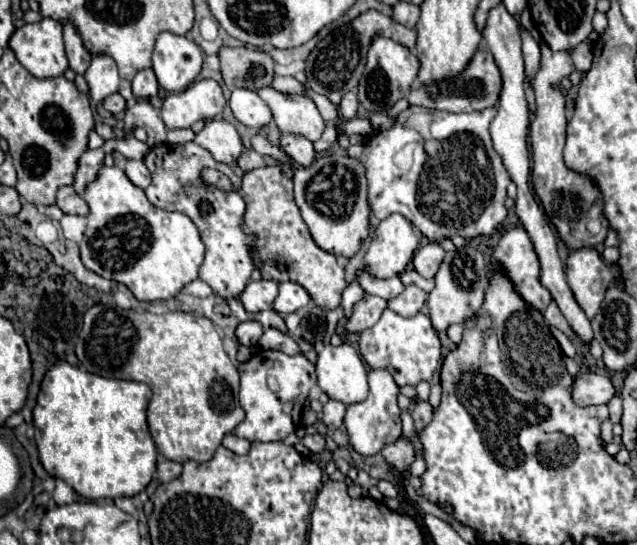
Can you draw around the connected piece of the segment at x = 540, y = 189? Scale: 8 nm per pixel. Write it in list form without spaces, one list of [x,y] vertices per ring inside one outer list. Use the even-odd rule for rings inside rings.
[[[542,45],[542,69],[534,79],[536,91],[536,115],[530,125],[530,145],[532,145],[532,185],[536,195],[540,197],[548,219],[554,223],[560,239],[570,251],[578,251],[580,247],[596,247],[604,241],[608,223],[602,215],[600,191],[586,175],[578,175],[568,171],[562,161],[564,149],[564,133],[566,133],[566,115],[564,115],[564,95],[558,89],[562,77],[574,71],[572,57],[568,53],[554,53],[548,45]]]

